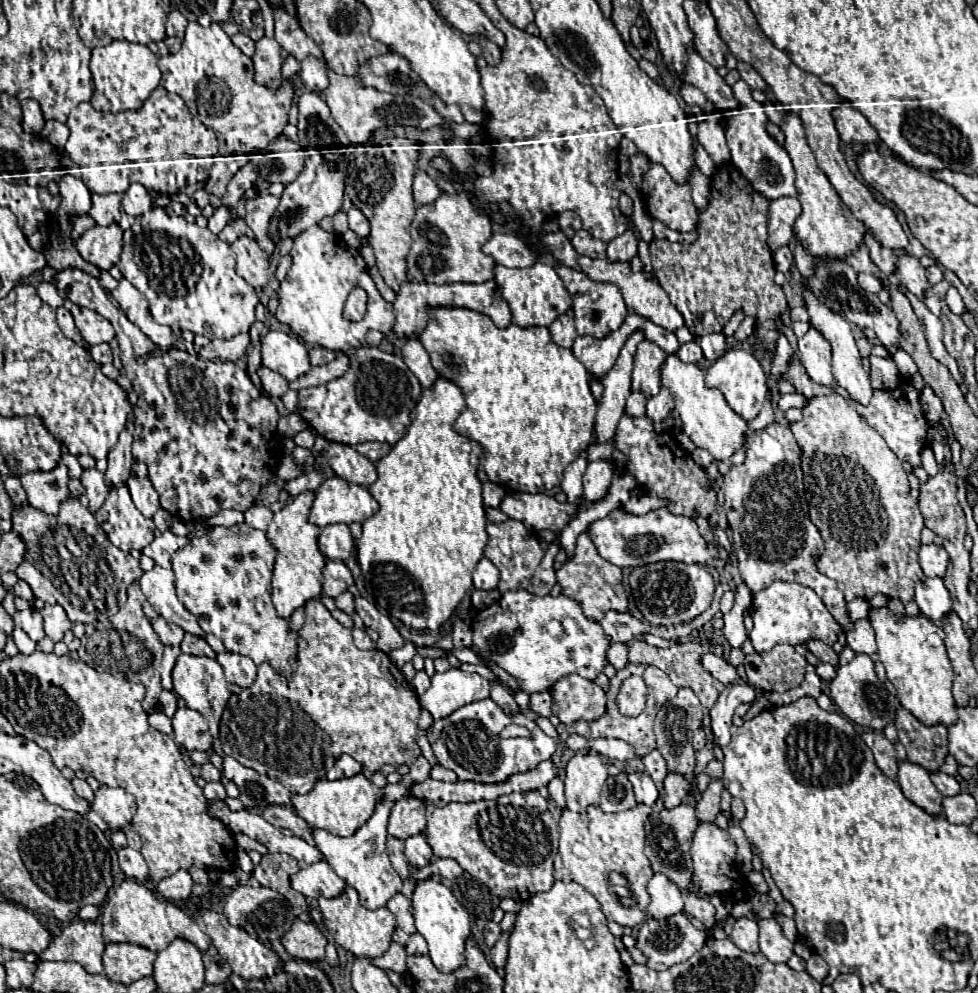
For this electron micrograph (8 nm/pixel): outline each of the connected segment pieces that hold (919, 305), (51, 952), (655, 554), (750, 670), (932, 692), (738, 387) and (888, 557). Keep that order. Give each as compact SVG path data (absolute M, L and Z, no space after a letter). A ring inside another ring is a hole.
M898 286L898 288L910 298L910 304L912 304L914 312L916 312L916 316L920 318L920 322L922 322L922 326L924 326L930 352L934 354L934 358L936 358L938 362L942 362L944 366L948 366L948 370L950 370L950 374L954 376L954 380L962 386L962 374L960 374L960 370L958 370L958 364L954 362L954 358L950 358L950 354L946 354L946 348L944 348L944 344L942 344L942 332L944 332L944 330L942 330L942 320L940 320L938 316L934 316L934 314L924 306L924 302L922 302L918 296L910 294L904 286Z
M72 920L58 936L52 938L46 950L40 954L28 952L25 960L72 960L84 966L90 974L102 974L102 926L88 920Z
M624 508L612 510L606 518L590 524L590 538L598 554L616 566L644 566L658 560L676 560L686 564L702 564L710 568L724 568L728 550L716 540L706 542L698 532L698 524L688 516L676 516L668 508L650 510L644 516L634 516Z
M782 644L764 654L746 654L742 666L746 668L746 676L752 686L768 692L786 692L804 682L806 658L800 656L794 646Z
M888 608L870 610L868 616L878 642L878 660L886 668L888 680L896 686L898 700L904 710L916 716L924 726L952 726L958 720L952 698L952 664L944 648L944 630L926 616L900 618Z
M730 348L724 356L720 356L708 368L708 372L706 372L706 386L708 388L718 388L724 394L728 406L740 418L744 418L746 422L758 416L758 412L762 410L762 404L764 404L766 392L768 392L766 374L764 374L760 362L748 350L742 350L742 348Z
M790 362L788 378L800 394L812 396L810 404L802 408L804 418L790 424L790 430L802 448L810 520L824 540L824 552L816 556L818 572L838 582L846 602L884 594L908 604L914 600L914 586L926 578L918 564L924 520L918 502L908 494L910 484L902 462L842 396L810 382L800 362ZM832 458L856 462L830 462Z

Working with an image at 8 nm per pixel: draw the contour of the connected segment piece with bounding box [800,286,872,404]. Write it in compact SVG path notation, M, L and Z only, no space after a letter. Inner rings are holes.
M802 286L800 290L802 290L802 298L806 302L806 310L808 310L808 316L810 316L810 326L814 326L830 342L830 346L832 346L832 372L834 372L836 384L840 384L842 388L846 388L848 394L854 400L858 400L862 404L870 402L870 394L872 394L870 378L868 378L868 372L864 372L864 368L862 368L862 358L860 358L860 352L856 348L850 324L846 322L846 318L842 318L840 314L832 312L826 304L822 304L808 288Z

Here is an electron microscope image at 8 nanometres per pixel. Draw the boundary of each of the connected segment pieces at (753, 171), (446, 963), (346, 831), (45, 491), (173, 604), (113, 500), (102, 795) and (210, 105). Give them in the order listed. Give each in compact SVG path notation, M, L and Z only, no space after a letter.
M738 80L732 88L742 108L742 114L730 116L726 126L726 142L732 154L734 168L752 184L756 192L760 192L768 200L776 200L782 196L796 196L796 186L794 186L796 172L794 172L792 160L786 154L786 150L778 142L774 142L774 138L770 138L770 134L766 132L768 118L764 114L762 104L758 104L752 98L750 86L746 86L744 80Z
M426 878L416 882L412 908L414 908L416 930L428 942L428 950L434 966L446 974L464 966L466 964L464 948L466 948L466 940L472 936L472 928L470 928L470 916L464 910L464 906L456 900L456 896L436 878Z
M356 774L354 778L342 778L342 780L318 780L316 786L308 794L294 794L290 798L292 808L300 818L304 818L312 828L322 828L332 832L334 836L352 836L360 826L366 824L370 814L376 808L380 790L364 778L364 774Z
M60 462L52 472L30 472L24 474L22 486L28 494L28 504L46 514L58 514L58 508L68 500L68 468Z
M154 566L150 572L144 572L140 578L140 588L146 596L146 600L152 604L152 608L166 618L168 622L180 626L182 630L204 638L206 632L198 626L198 620L184 608L184 604L178 600L174 590L174 572L166 570L162 566Z
M126 486L110 490L104 506L96 512L96 520L104 528L104 532L108 534L108 540L114 546L118 546L120 550L124 550L124 552L128 552L128 550L138 550L140 552L140 550L144 550L154 540L154 528L156 528L154 522L148 520L148 518L144 518L136 510L136 506L134 506L134 502L132 502L130 492L128 492Z
M100 786L96 790L92 810L102 816L110 830L122 830L130 824L132 816L136 814L136 800L122 788Z
M190 22L182 48L176 54L160 58L162 86L184 98L188 110L216 132L220 154L246 154L266 150L288 124L288 110L294 100L294 86L282 80L278 88L266 88L254 82L252 58L242 54L218 22L200 26Z

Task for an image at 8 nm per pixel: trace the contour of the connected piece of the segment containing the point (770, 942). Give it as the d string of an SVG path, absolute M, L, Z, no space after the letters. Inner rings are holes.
M774 918L756 920L760 924L760 952L774 964L788 962L792 952L792 942L782 934L780 926Z

